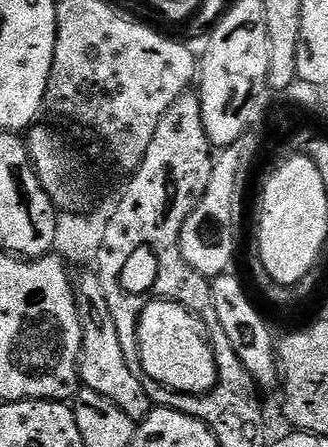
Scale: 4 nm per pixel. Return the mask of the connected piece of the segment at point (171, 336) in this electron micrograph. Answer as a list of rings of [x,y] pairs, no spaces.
[[[151,300],[138,322],[138,344],[145,372],[175,392],[203,395],[215,388],[217,366],[210,346],[208,325],[195,312],[175,300]]]

